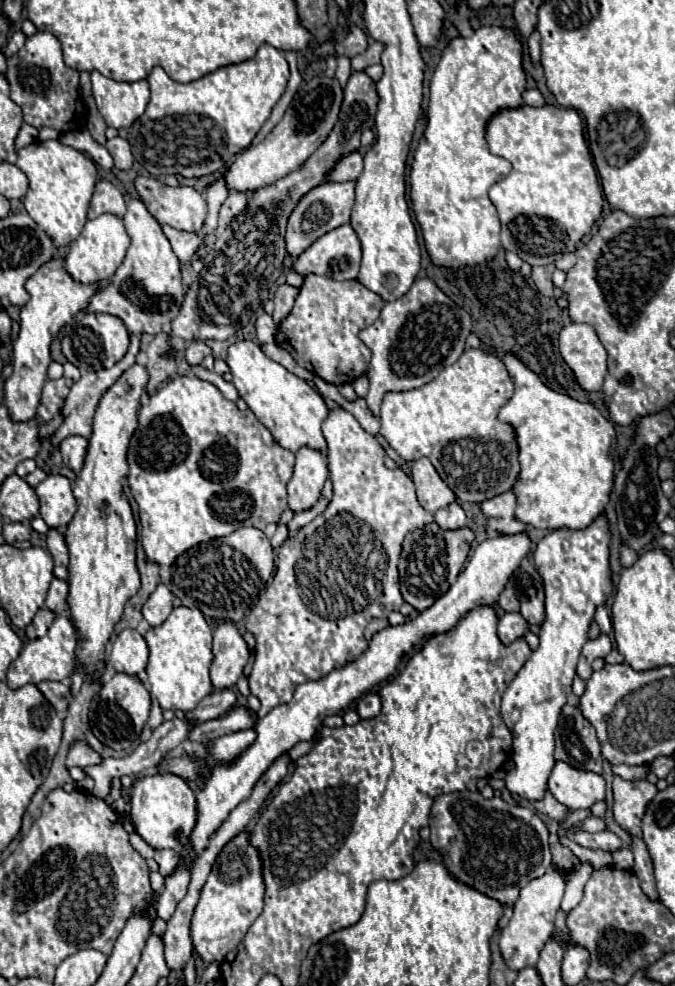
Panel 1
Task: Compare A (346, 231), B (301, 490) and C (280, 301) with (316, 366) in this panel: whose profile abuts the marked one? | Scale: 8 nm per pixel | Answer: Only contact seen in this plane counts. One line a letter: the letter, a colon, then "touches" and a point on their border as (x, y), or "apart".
A: touches (330, 277)
B: apart
C: touches (292, 308)

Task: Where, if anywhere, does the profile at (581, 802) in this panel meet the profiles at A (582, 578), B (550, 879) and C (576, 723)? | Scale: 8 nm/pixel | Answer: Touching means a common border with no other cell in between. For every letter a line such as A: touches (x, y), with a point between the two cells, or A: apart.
A: touches (549, 777)
B: apart
C: touches (578, 768)

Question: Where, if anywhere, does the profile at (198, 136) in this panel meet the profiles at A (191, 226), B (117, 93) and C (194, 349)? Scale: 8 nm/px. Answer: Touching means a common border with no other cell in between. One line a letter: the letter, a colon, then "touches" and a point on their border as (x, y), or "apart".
A: touches (153, 176)
B: touches (147, 103)
C: apart

